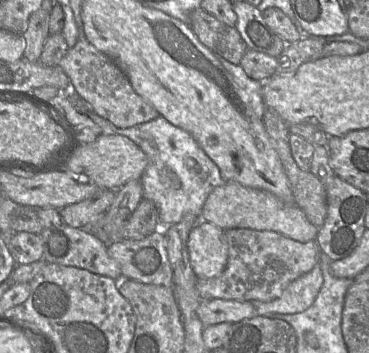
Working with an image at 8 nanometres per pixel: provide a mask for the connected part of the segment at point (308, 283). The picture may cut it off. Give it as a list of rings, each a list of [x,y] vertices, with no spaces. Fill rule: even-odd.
[[[318,262],[311,271],[291,282],[279,298],[270,302],[254,300],[251,303],[260,316],[270,313],[301,313],[315,302],[323,281],[321,265]]]

